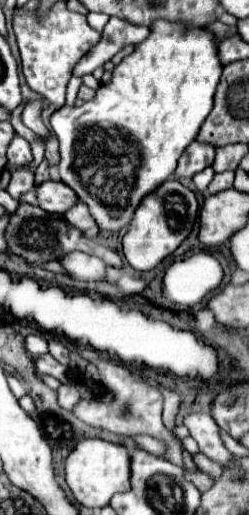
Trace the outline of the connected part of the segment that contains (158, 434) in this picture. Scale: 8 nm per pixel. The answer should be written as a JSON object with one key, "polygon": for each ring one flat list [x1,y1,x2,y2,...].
{"polygon":[[99,358,97,362,99,368,99,376,101,376,101,384,113,392,113,402,105,404,105,402,93,402,93,400,81,400,75,408,75,416,79,420,83,420,89,426,97,426,103,430,109,430,113,434,125,434,125,436,135,436,135,434,147,434,153,436,157,440,161,440,165,444,165,454,163,460,177,464,183,468,183,474,187,478,187,482,191,482,201,494,207,492,213,486,213,480,209,474,203,474,203,470,187,470,183,464,183,444,163,426,161,422,161,412,163,412,163,394,159,394,159,388,145,382,141,376,133,374,129,368,125,368,125,364,121,362,113,362,109,358]]}

